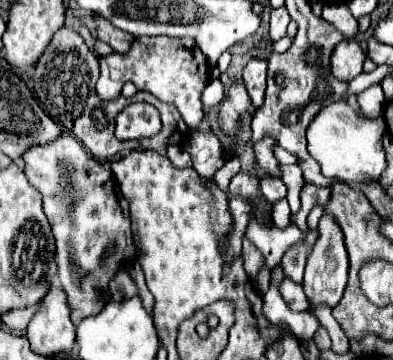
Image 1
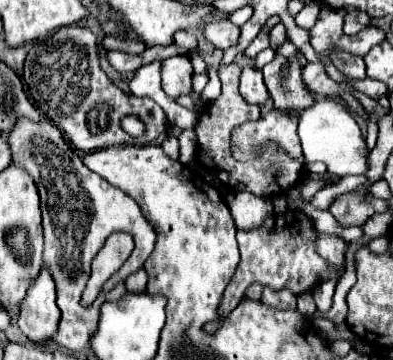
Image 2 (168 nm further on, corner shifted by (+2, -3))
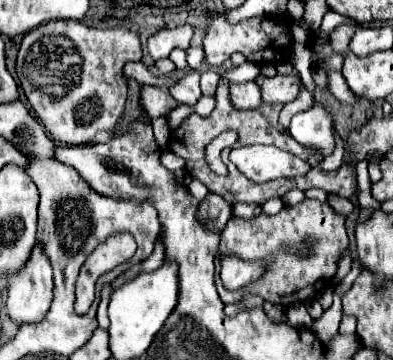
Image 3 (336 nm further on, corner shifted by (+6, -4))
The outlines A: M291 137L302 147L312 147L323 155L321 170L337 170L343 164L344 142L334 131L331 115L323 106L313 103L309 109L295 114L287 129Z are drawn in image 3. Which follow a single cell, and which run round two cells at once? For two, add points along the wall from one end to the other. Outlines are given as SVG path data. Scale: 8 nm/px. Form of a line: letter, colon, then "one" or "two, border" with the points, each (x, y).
A: two, border (335, 131), (333, 133), (335, 142), (333, 151), (324, 157)

